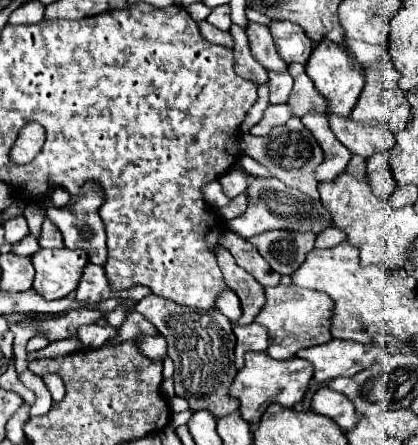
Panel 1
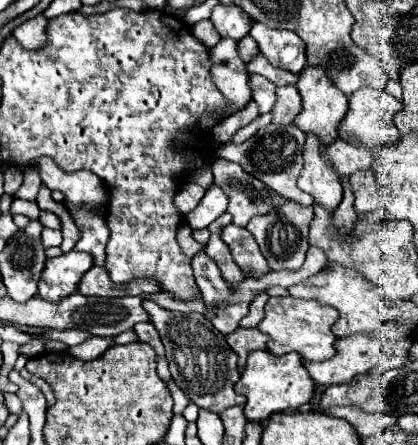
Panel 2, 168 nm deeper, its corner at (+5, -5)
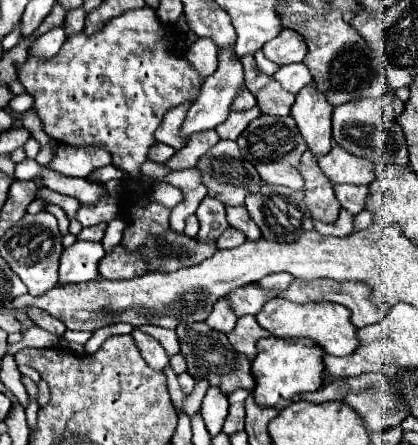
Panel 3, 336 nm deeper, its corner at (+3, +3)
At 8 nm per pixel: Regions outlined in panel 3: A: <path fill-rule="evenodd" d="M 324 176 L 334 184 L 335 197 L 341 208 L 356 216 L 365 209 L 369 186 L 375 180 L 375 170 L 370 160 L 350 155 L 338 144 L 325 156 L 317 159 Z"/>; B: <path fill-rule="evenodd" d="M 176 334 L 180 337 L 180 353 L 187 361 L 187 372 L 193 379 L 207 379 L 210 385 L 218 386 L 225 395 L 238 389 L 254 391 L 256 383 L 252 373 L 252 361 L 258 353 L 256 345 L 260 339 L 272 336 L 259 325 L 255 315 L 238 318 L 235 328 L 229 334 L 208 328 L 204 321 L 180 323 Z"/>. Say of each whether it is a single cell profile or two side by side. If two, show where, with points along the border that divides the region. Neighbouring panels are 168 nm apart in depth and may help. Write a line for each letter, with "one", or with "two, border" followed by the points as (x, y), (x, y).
A: two, border (334, 185), (339, 183), (355, 183), (367, 187)
B: two, border (226, 334), (226, 338), (232, 346), (252, 360)

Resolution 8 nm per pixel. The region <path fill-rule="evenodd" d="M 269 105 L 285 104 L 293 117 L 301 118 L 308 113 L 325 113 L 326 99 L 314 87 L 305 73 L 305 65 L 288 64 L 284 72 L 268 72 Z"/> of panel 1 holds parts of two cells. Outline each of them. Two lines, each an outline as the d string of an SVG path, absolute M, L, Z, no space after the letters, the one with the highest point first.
M301 63L288 64L287 71L294 80L292 92L285 103L287 107L290 107L291 115L301 118L311 112L325 113L326 99L320 95L310 77L306 75L305 65Z
M288 71L284 72L268 72L268 87L270 99L269 105L280 105L285 104L287 101L287 97L290 96L290 92L292 92L292 86L294 80Z

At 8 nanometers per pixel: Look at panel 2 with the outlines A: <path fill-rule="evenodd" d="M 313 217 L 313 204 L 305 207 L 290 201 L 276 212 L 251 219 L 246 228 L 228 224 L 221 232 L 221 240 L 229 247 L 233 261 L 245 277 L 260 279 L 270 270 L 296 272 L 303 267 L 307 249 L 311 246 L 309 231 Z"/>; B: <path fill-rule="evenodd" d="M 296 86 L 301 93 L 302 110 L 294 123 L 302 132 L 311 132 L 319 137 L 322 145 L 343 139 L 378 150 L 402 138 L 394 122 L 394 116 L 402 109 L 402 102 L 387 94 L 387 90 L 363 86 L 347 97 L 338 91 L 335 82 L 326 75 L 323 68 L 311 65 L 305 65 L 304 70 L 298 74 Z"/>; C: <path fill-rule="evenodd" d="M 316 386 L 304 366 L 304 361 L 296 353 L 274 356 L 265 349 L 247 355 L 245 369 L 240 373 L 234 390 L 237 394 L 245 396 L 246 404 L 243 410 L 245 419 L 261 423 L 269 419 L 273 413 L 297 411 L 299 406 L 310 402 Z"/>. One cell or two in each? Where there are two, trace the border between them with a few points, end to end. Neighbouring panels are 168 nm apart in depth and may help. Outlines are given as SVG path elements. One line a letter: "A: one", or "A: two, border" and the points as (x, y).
A: two, border (245, 229), (252, 235), (270, 269)
B: two, border (348, 97), (348, 109), (338, 124), (338, 138)
C: one

